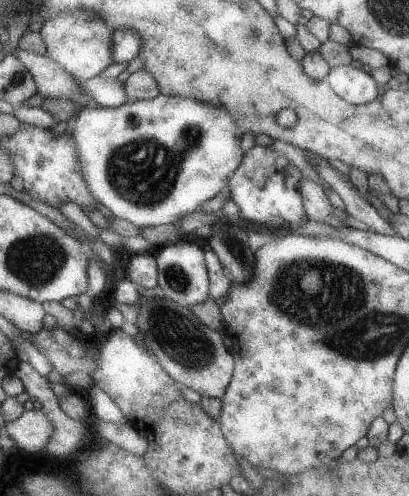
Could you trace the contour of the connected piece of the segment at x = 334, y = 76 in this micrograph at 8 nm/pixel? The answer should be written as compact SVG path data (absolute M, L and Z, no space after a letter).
M358 64L333 67L326 79L336 95L351 104L367 104L378 97L378 84L369 69Z

